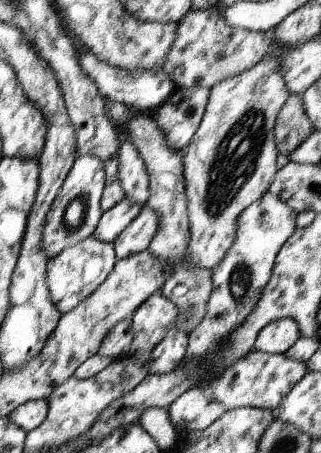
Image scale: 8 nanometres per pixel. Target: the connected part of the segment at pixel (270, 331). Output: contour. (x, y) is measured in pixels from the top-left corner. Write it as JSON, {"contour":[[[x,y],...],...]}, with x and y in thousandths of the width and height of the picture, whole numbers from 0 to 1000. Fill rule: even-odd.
{"contour":[[[907,702],[866,704],[810,726],[791,773],[841,781],[885,781],[938,740],[928,713]]]}

